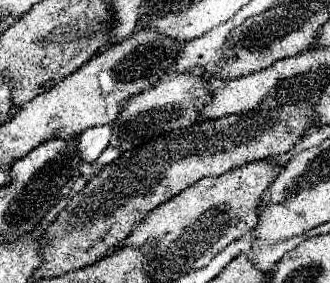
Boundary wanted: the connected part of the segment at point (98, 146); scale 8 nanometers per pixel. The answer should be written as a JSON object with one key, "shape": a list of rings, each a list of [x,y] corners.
{"shape":[[[103,124],[97,128],[87,128],[79,136],[79,146],[77,152],[81,152],[81,158],[85,162],[95,162],[101,152],[109,146],[109,140],[113,136],[113,124]]]}

